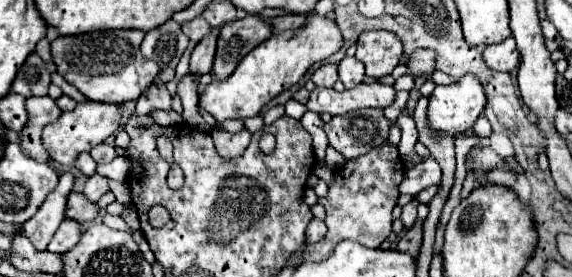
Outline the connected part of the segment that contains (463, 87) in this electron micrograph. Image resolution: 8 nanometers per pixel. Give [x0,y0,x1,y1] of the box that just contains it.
[428,75,486,133]

